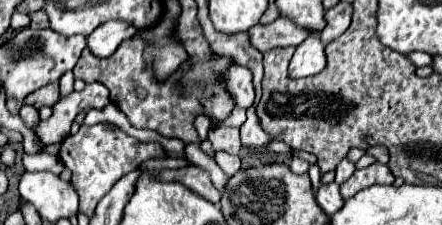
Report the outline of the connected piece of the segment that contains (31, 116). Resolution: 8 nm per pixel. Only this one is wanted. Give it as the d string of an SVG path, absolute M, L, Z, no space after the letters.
M22 105L20 107L20 117L24 119L24 123L28 125L28 127L36 127L38 125L38 121L40 121L40 117L38 117L38 111L32 107L32 105Z

